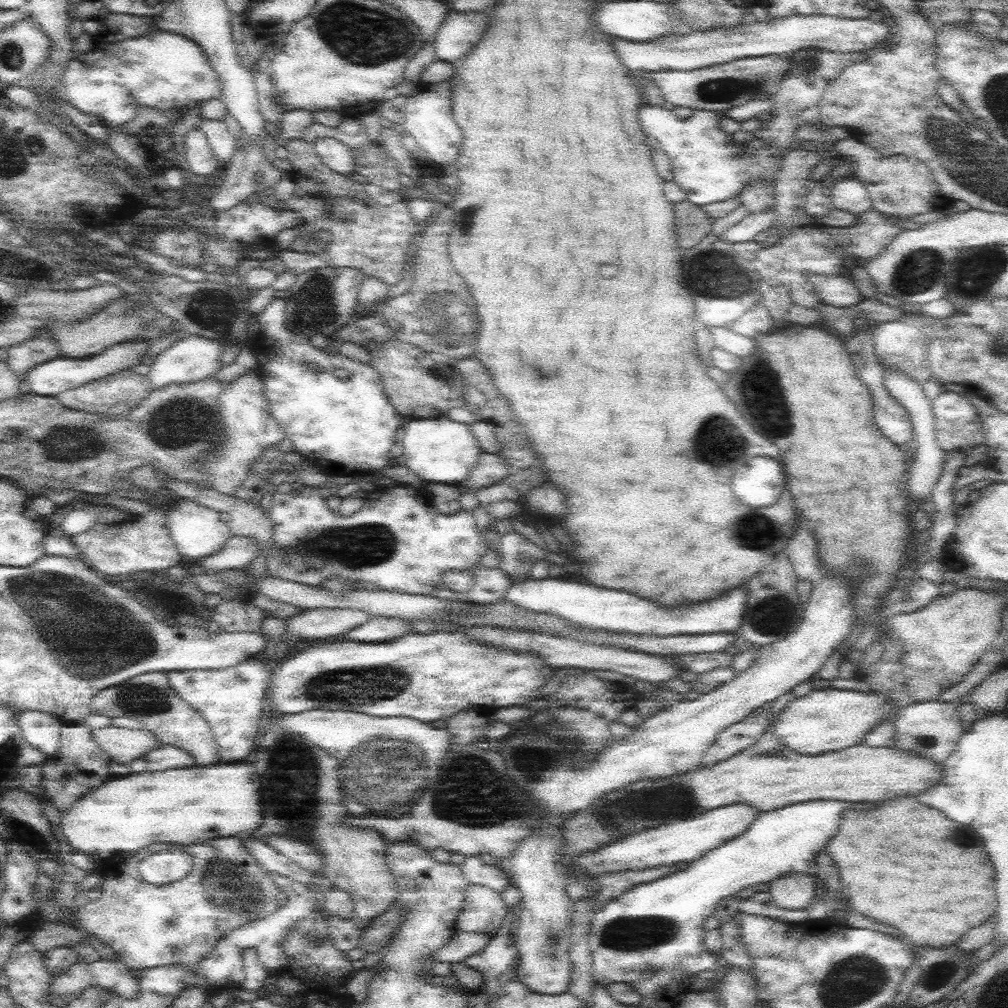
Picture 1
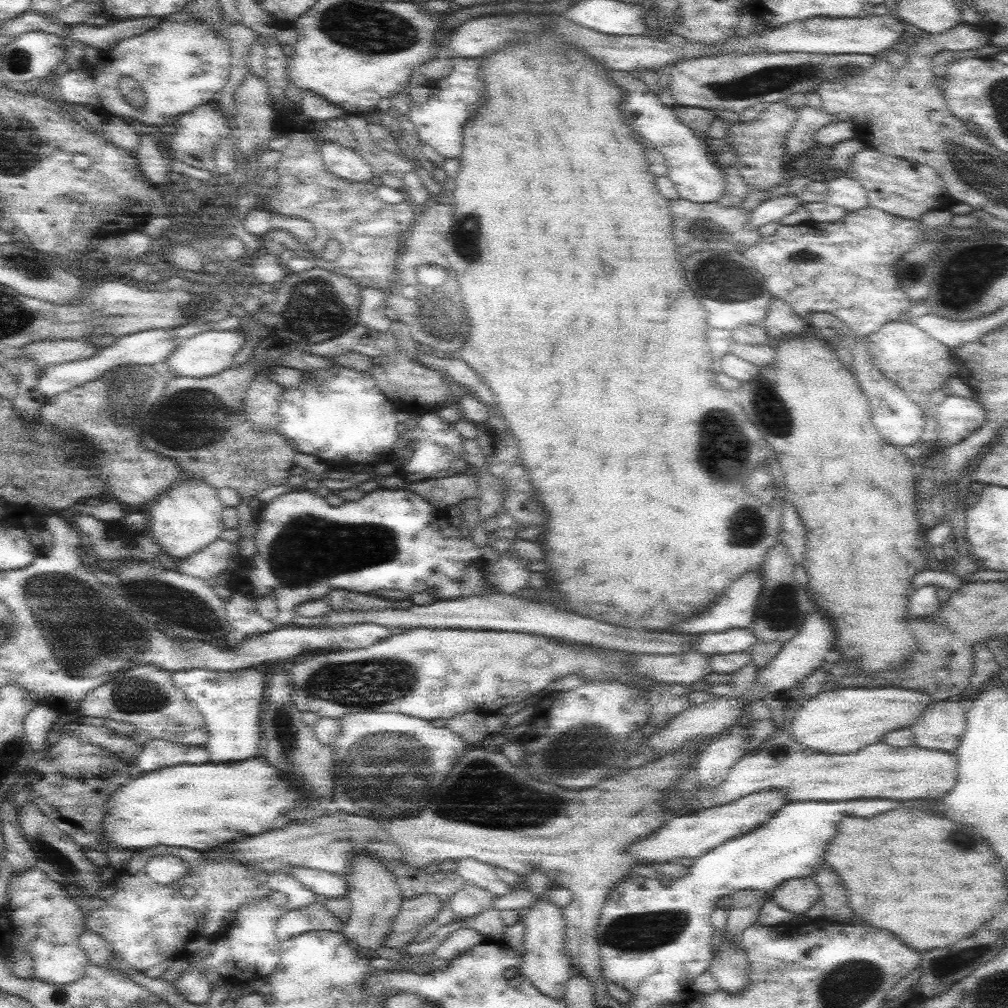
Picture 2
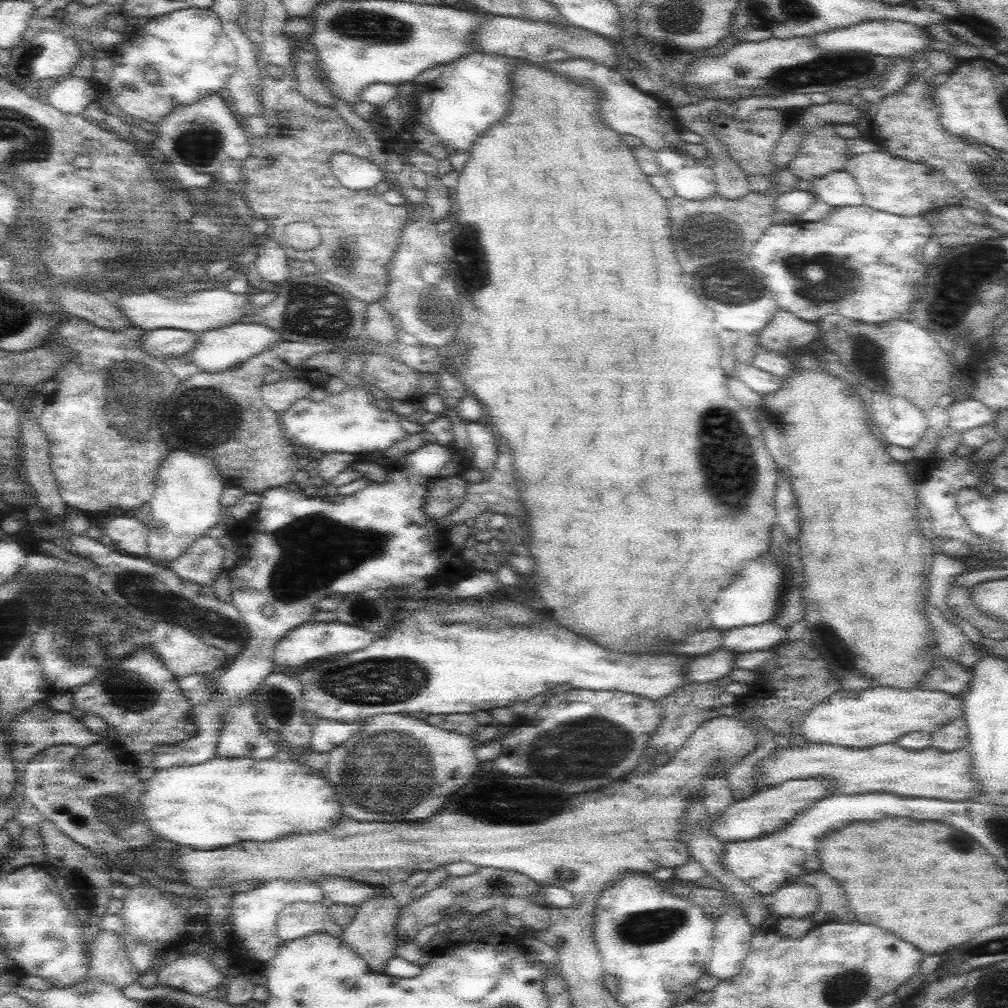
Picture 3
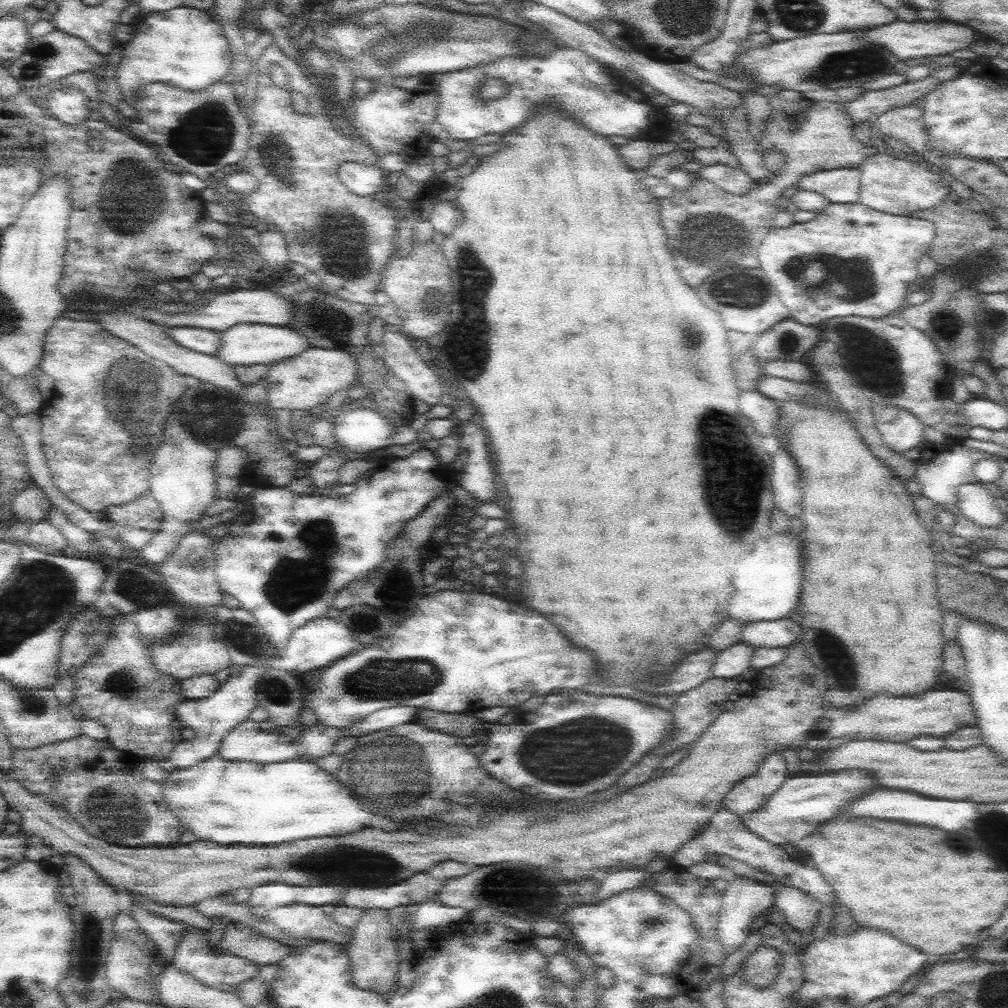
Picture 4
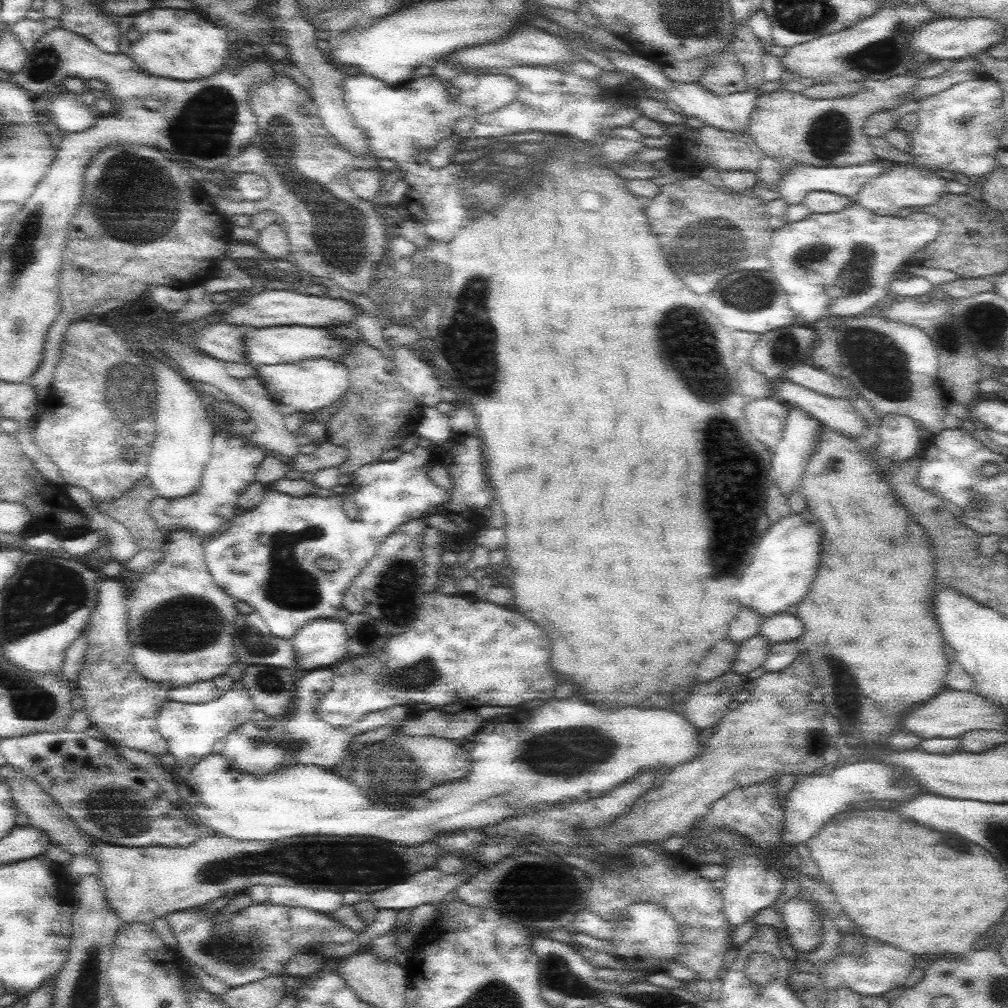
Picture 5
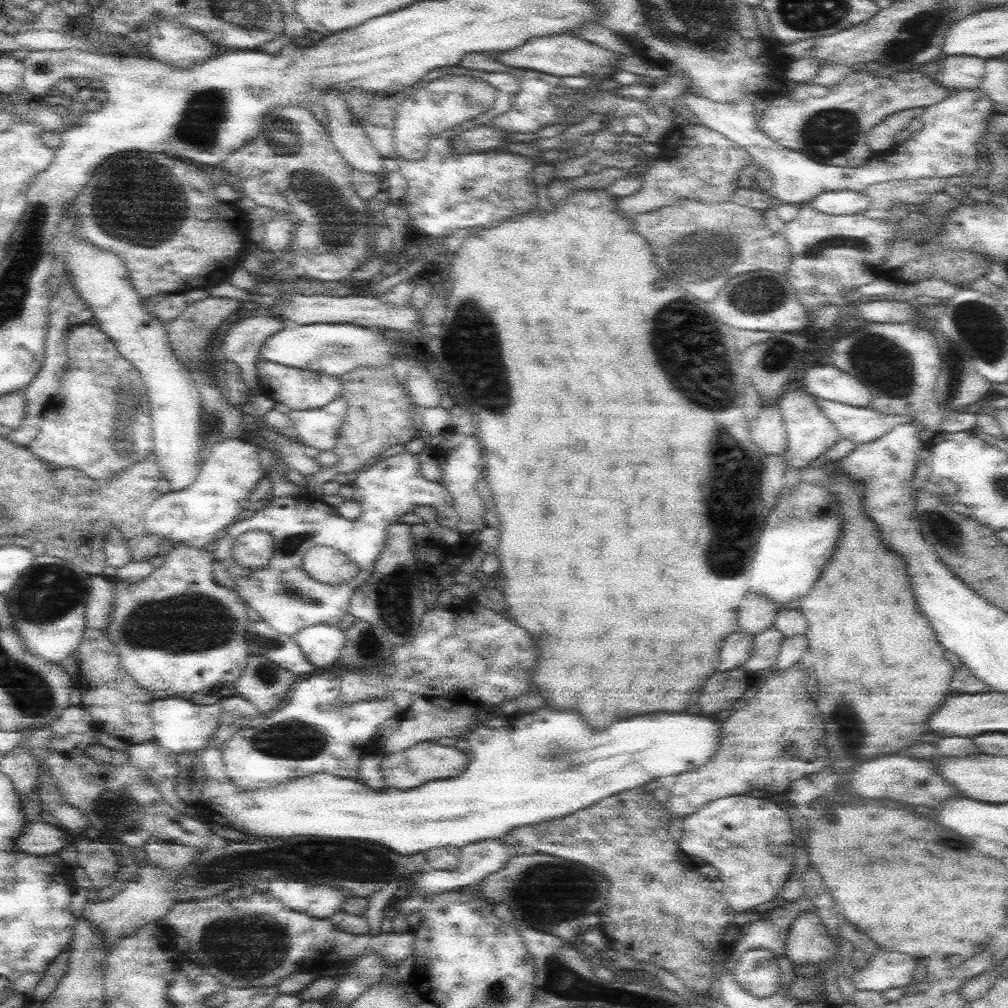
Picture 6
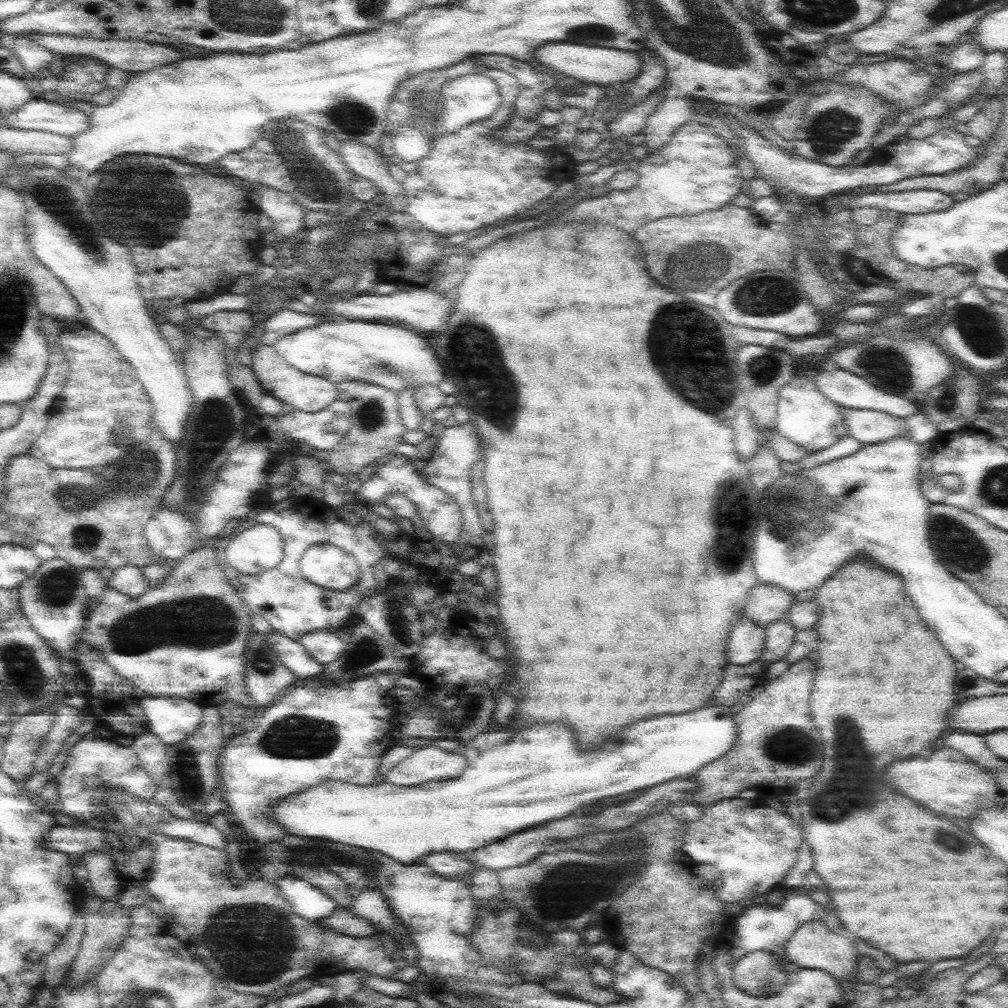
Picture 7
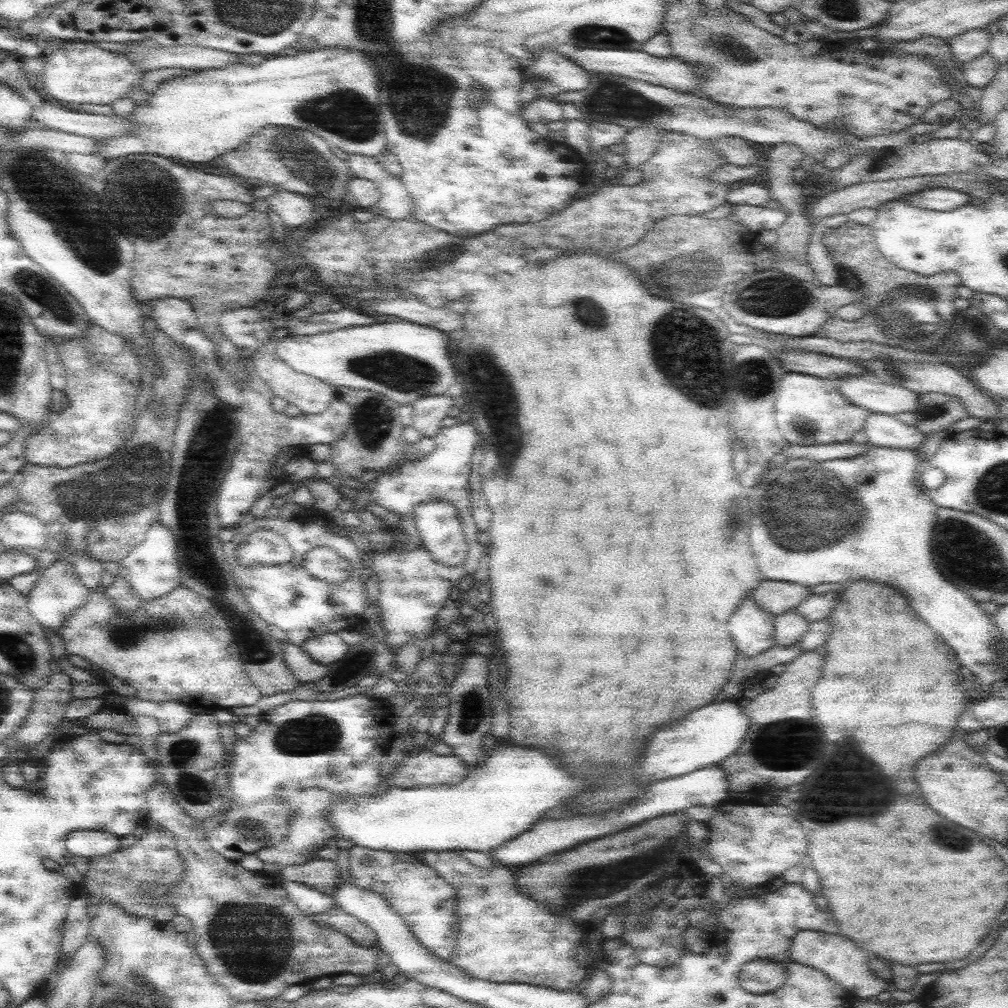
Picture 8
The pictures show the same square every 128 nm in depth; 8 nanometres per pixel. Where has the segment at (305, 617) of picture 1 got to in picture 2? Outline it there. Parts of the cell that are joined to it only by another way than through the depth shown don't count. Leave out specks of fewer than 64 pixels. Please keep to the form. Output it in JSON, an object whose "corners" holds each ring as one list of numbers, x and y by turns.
{"corners":[[488,594,485,596,470,596,444,601,434,601,432,604,412,605,410,608,396,610,370,610,370,612,336,612,334,609,325,614,326,621,319,626,326,628,342,628,352,626,358,622,378,622,390,628,452,628,452,629,478,629,478,630,506,630,512,632,528,632,528,634,542,634,554,636,568,642,580,642,588,646,596,646,605,650,620,650,626,653,644,654,682,654,690,651,692,647,692,634,668,634,668,632,650,632,650,630,634,630,614,626,608,622,598,622,594,618,578,615,567,611,563,607,556,607,547,602,530,602,518,594]]}

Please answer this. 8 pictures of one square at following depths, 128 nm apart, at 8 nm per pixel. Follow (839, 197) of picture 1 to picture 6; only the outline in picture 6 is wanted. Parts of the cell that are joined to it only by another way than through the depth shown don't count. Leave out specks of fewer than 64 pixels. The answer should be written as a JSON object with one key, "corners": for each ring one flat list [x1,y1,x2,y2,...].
{"corners":[[980,86,976,89,955,90,942,101,926,106,921,115,923,127,911,134,902,144,894,144,890,149,875,153,866,164,856,166,832,166,816,164,808,154,786,148,772,140,758,126,754,95,736,102,717,103,702,95,686,90,681,99,682,105,708,128,725,134,730,140,746,148,752,162,757,167,764,167,772,174,771,193,784,203,810,203,814,197,829,192,865,191,870,185,908,179,974,175,979,167,981,153,976,149,978,142,991,124,995,113,994,101]]}

